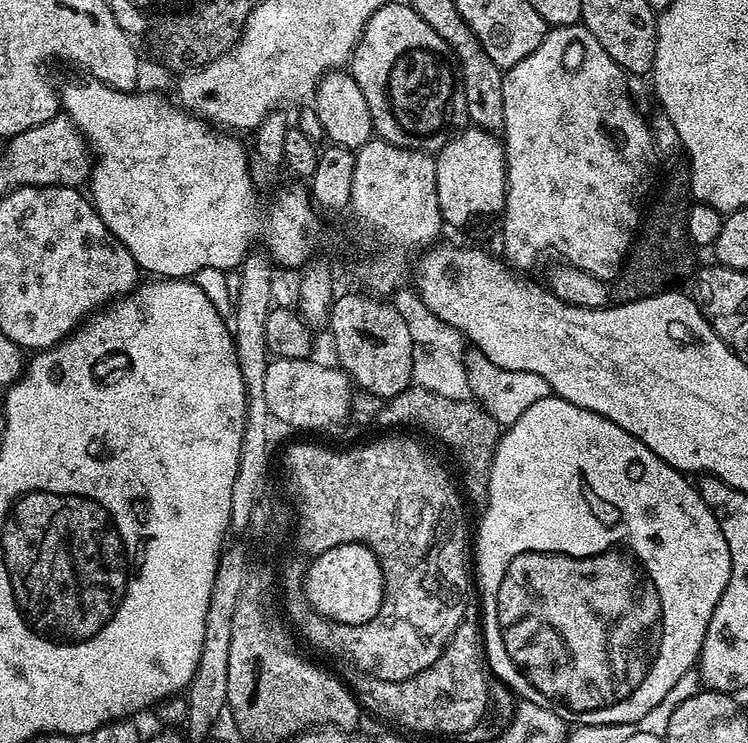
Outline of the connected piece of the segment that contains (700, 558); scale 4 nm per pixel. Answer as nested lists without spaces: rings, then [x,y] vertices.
[[[551,394],[534,402],[532,406],[516,422],[507,425],[500,433],[500,441],[496,444],[494,458],[492,459],[492,473],[488,483],[488,503],[483,505],[484,517],[480,520],[480,529],[474,532],[474,552],[476,548],[476,564],[474,560],[474,576],[480,579],[480,600],[484,603],[484,616],[482,615],[482,631],[484,634],[484,650],[486,664],[491,675],[497,680],[507,684],[520,700],[529,700],[538,706],[546,706],[558,718],[562,718],[569,725],[577,724],[631,724],[642,718],[662,702],[662,697],[668,693],[670,686],[682,678],[682,674],[693,671],[697,667],[702,650],[702,642],[706,638],[706,626],[710,626],[710,614],[714,614],[714,606],[718,606],[718,598],[722,598],[722,590],[726,590],[726,582],[730,582],[730,546],[726,546],[726,538],[718,526],[718,518],[706,506],[700,497],[700,489],[695,483],[691,484],[689,477],[676,468],[671,468],[658,454],[654,454],[638,438],[634,438],[622,426],[610,422],[597,412],[586,410],[582,406],[574,406],[574,402],[566,402],[560,396]]]

